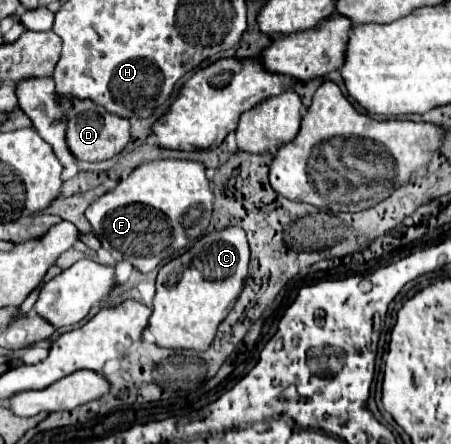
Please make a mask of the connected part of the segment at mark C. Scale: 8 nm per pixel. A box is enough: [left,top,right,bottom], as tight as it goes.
[148,227,250,351]

